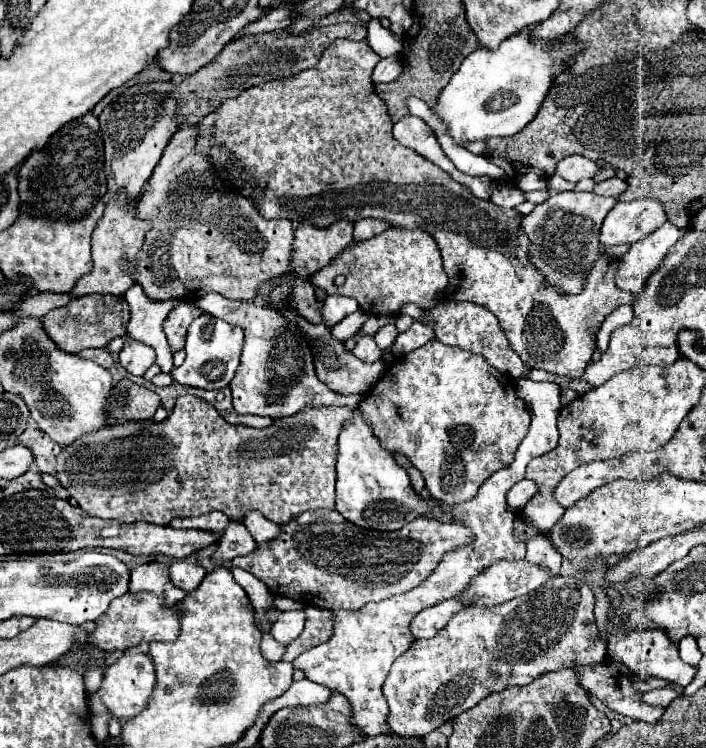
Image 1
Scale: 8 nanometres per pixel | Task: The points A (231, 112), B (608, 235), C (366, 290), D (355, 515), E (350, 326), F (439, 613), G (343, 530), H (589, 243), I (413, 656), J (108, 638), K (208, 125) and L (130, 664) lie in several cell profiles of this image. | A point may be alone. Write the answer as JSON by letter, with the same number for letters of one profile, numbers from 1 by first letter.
{"A":1,"B":2,"C":3,"D":4,"E":5,"F":6,"G":7,"H":8,"I":9,"J":10,"K":1,"L":11}

